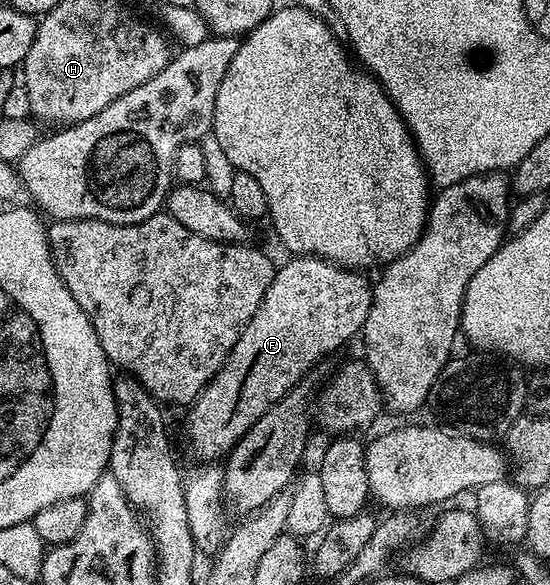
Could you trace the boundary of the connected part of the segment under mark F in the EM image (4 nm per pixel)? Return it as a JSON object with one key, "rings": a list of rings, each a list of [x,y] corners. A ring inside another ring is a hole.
{"rings":[[[300,255],[298,257],[288,258],[288,263],[278,268],[273,277],[273,281],[269,285],[269,289],[265,293],[265,297],[261,301],[261,305],[257,309],[257,313],[253,313],[253,317],[249,321],[249,325],[245,325],[245,329],[241,333],[241,337],[237,337],[237,345],[233,345],[233,349],[229,353],[229,357],[223,362],[223,368],[216,373],[211,379],[205,390],[196,397],[195,402],[186,408],[187,411],[187,443],[191,446],[193,454],[197,455],[197,459],[201,461],[217,461],[226,456],[234,447],[236,441],[246,433],[254,423],[264,415],[269,408],[277,401],[281,401],[281,397],[285,397],[295,387],[300,386],[304,382],[303,379],[307,375],[310,367],[315,367],[322,361],[326,355],[334,353],[338,347],[343,347],[351,338],[358,336],[362,332],[365,325],[365,317],[369,317],[369,305],[371,304],[372,280],[366,279],[366,274],[360,273],[358,270],[349,267],[338,267],[336,263],[330,263],[327,259],[319,259],[316,255]]]}

